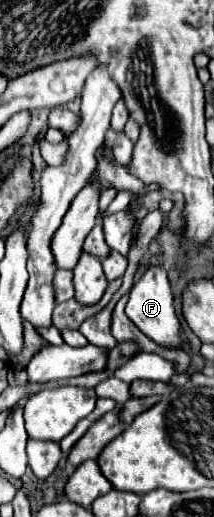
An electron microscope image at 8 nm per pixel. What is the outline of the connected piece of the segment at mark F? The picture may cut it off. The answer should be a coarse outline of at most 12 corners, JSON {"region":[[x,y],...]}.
{"region":[[163,266],[133,284],[127,316],[161,346],[181,346]]}

